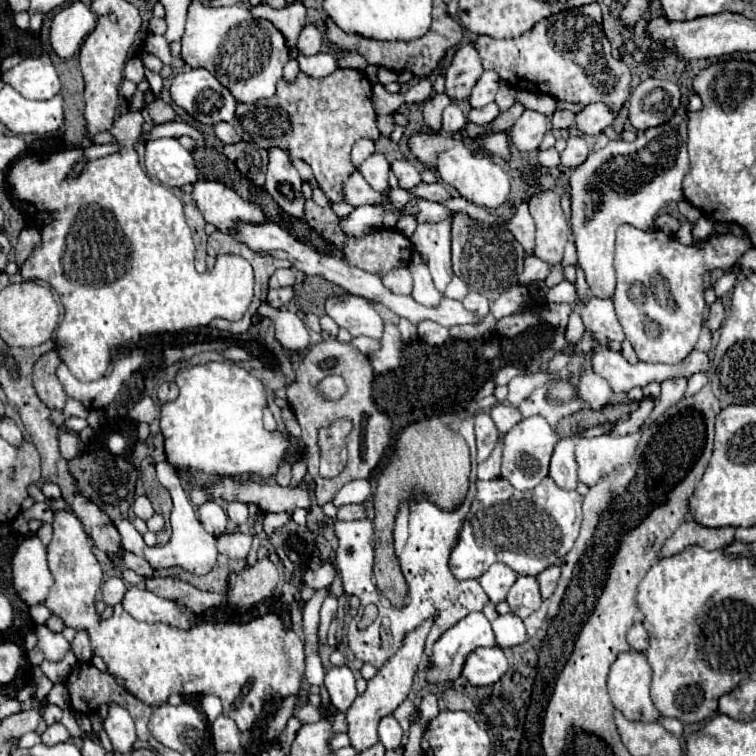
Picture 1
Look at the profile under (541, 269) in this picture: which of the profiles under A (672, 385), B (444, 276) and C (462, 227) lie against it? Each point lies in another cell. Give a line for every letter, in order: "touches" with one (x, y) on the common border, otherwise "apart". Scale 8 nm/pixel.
A: apart
B: apart
C: touches (522, 271)

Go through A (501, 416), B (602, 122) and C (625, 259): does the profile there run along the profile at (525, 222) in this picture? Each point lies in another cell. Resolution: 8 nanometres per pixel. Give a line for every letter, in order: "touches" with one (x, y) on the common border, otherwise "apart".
A: apart
B: apart
C: apart

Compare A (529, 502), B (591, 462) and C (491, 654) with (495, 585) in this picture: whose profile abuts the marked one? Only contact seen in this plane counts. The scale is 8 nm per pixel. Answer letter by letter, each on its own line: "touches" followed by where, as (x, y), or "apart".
A: touches (501, 563)
B: apart
C: apart

